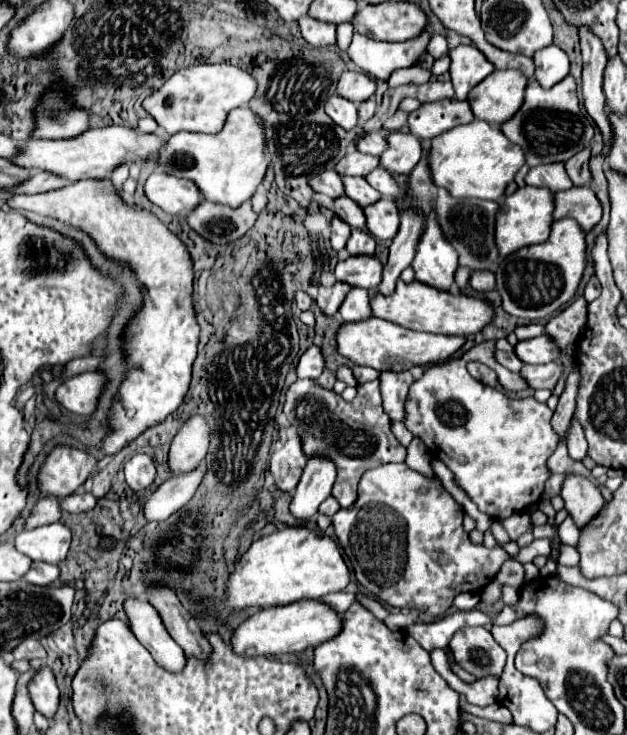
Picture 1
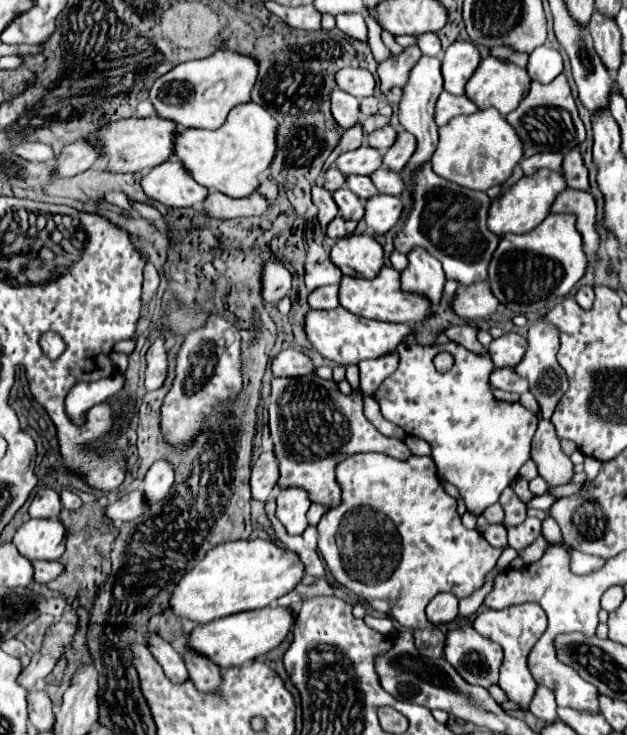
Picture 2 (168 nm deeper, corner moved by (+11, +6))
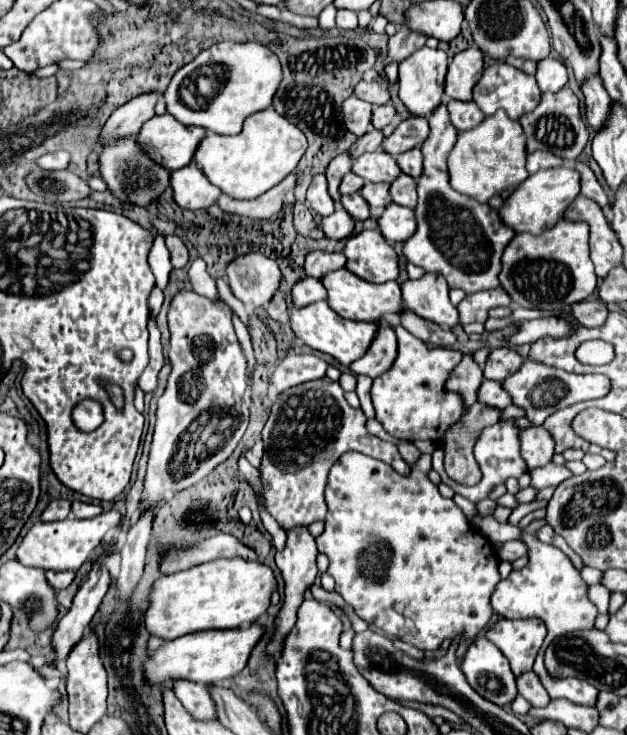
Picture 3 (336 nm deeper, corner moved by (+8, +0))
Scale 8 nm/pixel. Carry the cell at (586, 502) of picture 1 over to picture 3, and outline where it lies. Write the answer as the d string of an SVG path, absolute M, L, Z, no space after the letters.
M531 427L521 431L521 455L529 471L545 467L553 461L555 441L545 427Z

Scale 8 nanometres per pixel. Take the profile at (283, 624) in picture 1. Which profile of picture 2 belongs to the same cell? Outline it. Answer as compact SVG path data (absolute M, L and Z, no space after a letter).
M268 607L268 609L256 609L256 613L236 613L232 617L222 617L220 621L210 621L206 625L198 625L190 631L186 647L198 655L208 657L218 667L240 667L252 661L252 657L264 655L272 651L274 647L284 641L284 637L290 633L290 627L294 623L294 613L286 607Z

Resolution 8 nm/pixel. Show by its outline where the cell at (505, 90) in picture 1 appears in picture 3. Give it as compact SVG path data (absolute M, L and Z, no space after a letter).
M499 61L483 71L483 77L473 87L473 101L485 115L493 115L497 109L505 109L511 119L519 119L519 115L533 111L535 105L541 99L541 91L537 87L537 81L531 75L525 75L523 71Z

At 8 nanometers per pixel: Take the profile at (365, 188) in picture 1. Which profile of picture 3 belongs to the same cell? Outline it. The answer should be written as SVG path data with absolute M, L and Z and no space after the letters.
M367 181L359 193L369 203L370 214L375 218L379 218L381 211L384 211L385 207L391 203L389 183L369 183Z

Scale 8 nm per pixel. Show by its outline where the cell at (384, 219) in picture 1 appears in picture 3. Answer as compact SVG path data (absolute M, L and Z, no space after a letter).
M389 203L389 207L379 217L379 231L387 243L405 241L415 233L415 213L409 207Z

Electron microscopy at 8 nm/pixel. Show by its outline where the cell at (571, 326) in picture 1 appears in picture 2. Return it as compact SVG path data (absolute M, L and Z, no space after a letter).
M538 321L536 325L530 327L528 331L528 349L520 361L520 365L514 367L518 377L524 377L530 383L530 393L536 397L540 409L542 409L542 417L550 419L560 397L568 391L568 379L564 369L560 367L560 363L556 361L556 353L558 353L558 333L552 325L546 325L544 321Z

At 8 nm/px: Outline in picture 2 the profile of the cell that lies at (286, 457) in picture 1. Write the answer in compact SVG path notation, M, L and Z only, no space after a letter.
M264 451L252 467L252 499L266 501L278 481L278 463L272 451Z

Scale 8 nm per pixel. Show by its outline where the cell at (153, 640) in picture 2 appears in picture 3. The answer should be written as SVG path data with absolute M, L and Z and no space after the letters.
M185 679L173 681L173 693L183 703L183 707L195 717L195 719L215 719L215 705L207 693L205 685L191 683Z

